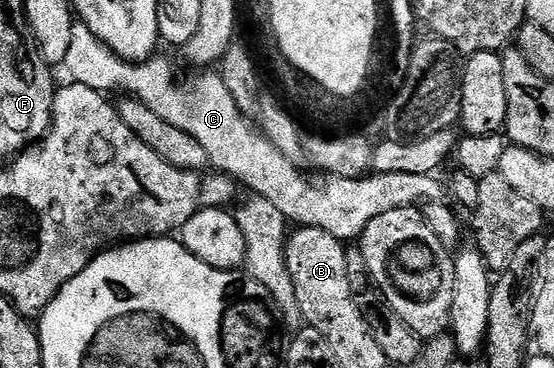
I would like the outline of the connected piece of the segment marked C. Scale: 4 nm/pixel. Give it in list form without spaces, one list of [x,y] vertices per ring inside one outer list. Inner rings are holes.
[[[81,23],[75,24],[72,31],[72,47],[68,47],[68,55],[64,62],[64,69],[70,72],[69,80],[76,85],[92,87],[92,91],[103,95],[118,92],[118,95],[135,97],[137,101],[142,102],[164,123],[172,123],[172,127],[180,127],[204,151],[208,151],[210,156],[210,165],[219,173],[225,173],[226,176],[234,178],[239,186],[247,185],[251,194],[259,197],[266,197],[286,217],[287,222],[293,223],[298,227],[307,229],[319,229],[328,231],[336,240],[343,243],[350,243],[350,240],[361,238],[364,227],[376,219],[376,215],[384,215],[384,211],[393,209],[409,209],[411,207],[421,206],[428,201],[439,200],[444,193],[444,185],[437,180],[434,175],[384,175],[383,173],[374,173],[358,179],[344,179],[343,177],[327,176],[325,179],[319,179],[317,176],[309,177],[306,173],[298,170],[299,166],[293,161],[289,161],[284,155],[280,155],[277,149],[267,137],[263,137],[261,132],[248,120],[248,117],[237,109],[237,105],[228,93],[228,88],[222,82],[219,74],[214,71],[202,71],[199,77],[194,77],[191,81],[186,81],[181,85],[178,77],[174,74],[174,65],[166,57],[155,55],[149,61],[132,62],[125,61],[120,55],[116,55],[109,49],[104,42],[96,39],[92,31]]]

